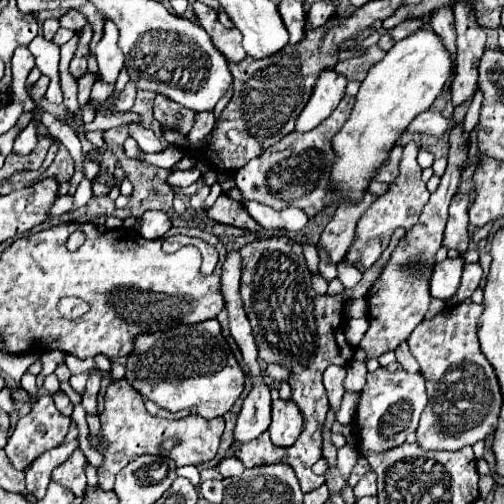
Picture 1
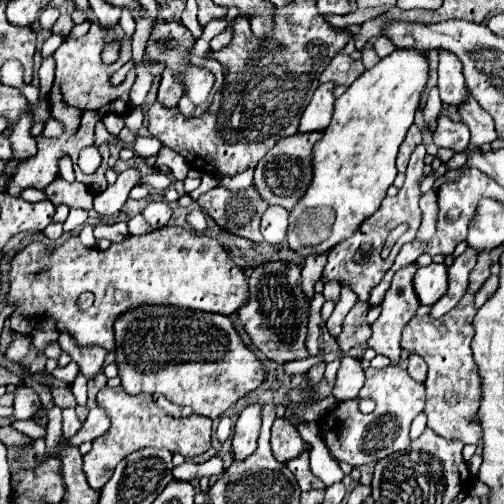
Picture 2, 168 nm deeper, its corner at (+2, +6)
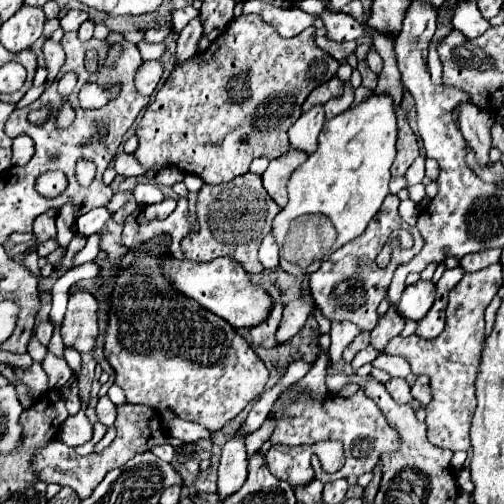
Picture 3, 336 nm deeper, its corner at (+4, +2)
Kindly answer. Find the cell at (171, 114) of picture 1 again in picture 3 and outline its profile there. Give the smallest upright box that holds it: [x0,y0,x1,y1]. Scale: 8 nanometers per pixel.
[177,16,203,62]

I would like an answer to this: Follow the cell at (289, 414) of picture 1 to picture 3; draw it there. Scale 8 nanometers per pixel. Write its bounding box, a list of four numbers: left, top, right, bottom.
[265,446,315,488]

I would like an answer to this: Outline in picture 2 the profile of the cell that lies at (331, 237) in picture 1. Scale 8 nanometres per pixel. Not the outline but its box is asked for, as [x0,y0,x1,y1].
[301,252,329,298]

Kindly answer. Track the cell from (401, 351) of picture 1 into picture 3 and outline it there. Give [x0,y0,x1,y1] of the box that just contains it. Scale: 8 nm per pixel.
[411,376,431,408]

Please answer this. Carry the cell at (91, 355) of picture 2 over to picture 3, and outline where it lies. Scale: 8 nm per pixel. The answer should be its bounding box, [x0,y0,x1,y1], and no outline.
[61,290,97,354]

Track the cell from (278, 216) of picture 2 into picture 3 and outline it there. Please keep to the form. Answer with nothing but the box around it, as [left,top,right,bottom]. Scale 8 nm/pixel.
[259,234,279,270]

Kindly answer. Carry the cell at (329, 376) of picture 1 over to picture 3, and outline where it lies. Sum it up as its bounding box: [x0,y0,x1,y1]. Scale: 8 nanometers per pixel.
[329,322,361,362]

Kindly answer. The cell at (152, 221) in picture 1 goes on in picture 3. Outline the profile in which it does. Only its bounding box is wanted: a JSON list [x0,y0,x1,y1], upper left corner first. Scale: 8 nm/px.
[145,198,177,220]

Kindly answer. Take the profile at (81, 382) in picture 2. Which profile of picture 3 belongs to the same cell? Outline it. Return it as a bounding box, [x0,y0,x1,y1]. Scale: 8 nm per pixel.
[63,346,81,374]

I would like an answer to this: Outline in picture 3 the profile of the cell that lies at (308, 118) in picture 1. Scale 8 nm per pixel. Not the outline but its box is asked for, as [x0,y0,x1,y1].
[289,106,325,154]

